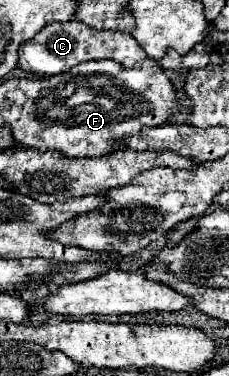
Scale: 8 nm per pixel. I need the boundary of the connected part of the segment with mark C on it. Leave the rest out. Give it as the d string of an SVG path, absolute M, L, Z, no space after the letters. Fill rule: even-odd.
M77 19L69 23L49 23L47 27L43 27L39 35L35 35L35 39L29 39L27 43L19 45L19 67L29 73L39 73L39 75L57 75L57 73L69 71L81 61L91 61L91 59L93 61L113 59L129 69L141 63L145 57L147 53L129 33L97 31Z

